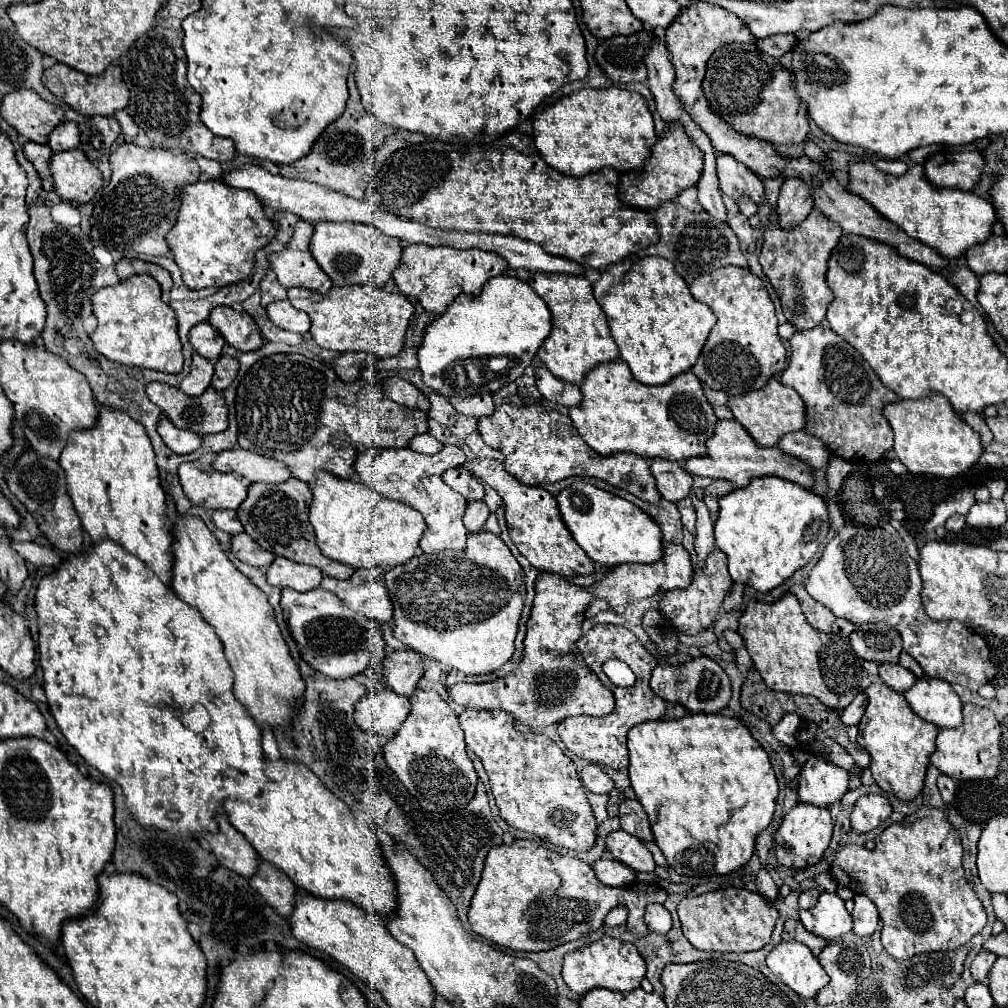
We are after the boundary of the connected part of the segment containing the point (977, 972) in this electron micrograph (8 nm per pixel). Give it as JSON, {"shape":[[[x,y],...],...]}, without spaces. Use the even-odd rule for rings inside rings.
{"shape":[[[981,951],[981,953],[975,957],[975,961],[973,961],[973,965],[971,965],[971,975],[973,975],[973,979],[975,979],[977,983],[981,983],[981,981],[987,979],[987,975],[989,975],[995,959],[997,959],[997,957],[991,955],[989,951]]]}

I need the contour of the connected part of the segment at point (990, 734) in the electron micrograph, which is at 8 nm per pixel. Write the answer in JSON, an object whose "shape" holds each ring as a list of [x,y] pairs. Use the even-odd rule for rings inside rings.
{"shape":[[[963,705],[963,723],[957,729],[939,729],[935,741],[935,753],[931,755],[931,765],[951,779],[969,781],[969,779],[993,779],[1001,761],[1001,725],[993,711],[979,705]]]}

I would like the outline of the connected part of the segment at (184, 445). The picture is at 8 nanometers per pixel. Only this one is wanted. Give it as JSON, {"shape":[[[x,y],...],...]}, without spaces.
{"shape":[[[161,417],[159,423],[159,435],[163,437],[165,445],[175,451],[177,455],[187,455],[193,453],[201,447],[201,437],[195,435],[193,431],[185,431],[185,429],[177,429],[167,417]]]}

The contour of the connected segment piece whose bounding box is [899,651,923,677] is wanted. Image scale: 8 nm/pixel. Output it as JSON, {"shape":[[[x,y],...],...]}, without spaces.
{"shape":[[[901,653],[901,661],[899,661],[905,669],[909,669],[909,671],[913,671],[915,673],[915,677],[923,677],[923,669],[919,667],[919,663],[909,655],[909,653]]]}

